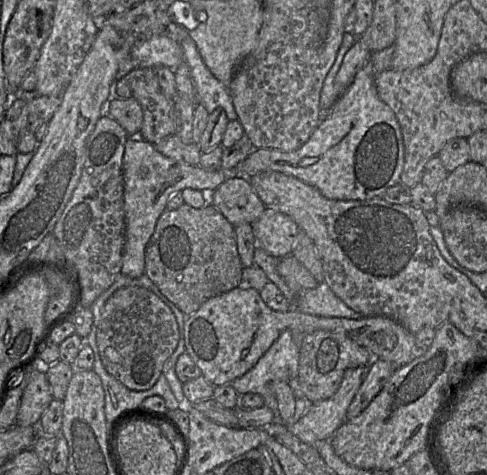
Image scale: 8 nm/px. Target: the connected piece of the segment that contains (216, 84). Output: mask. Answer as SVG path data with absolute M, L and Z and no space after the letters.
M186 37L180 44L185 52L183 60L190 69L197 101L205 107L208 114L221 108L229 121L238 119L228 88L205 66L194 42Z

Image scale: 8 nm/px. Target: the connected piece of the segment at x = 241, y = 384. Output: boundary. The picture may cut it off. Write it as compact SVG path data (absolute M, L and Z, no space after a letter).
M290 330L283 331L254 367L231 383L240 396L260 394L265 406L273 411L275 421L280 421L279 409L269 383L275 380L288 382L298 376L300 346L292 335Z

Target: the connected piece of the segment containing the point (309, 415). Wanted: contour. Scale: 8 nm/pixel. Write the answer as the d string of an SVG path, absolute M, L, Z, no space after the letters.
M362 365L347 370L334 395L312 403L296 423L287 425L287 429L308 445L314 445L319 440L330 440L346 420L348 407L365 380L369 367Z

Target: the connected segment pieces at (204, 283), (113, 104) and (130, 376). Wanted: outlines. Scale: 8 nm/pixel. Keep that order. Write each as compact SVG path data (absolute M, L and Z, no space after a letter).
M186 203L174 210L164 210L145 249L145 274L159 291L185 315L191 315L209 298L240 286L242 265L235 226L212 204L194 208Z
M110 97L104 114L116 120L126 131L128 137L139 137L143 123L143 111L136 99Z
M136 286L120 288L111 295L103 307L96 331L104 368L133 391L145 391L155 385L178 340L178 324L172 310L150 290Z

